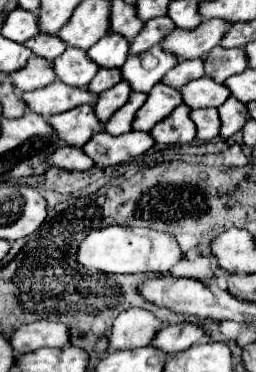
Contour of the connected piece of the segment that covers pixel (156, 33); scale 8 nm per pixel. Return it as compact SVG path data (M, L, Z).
M161 16L155 20L147 20L141 28L141 32L135 36L135 40L131 40L129 44L129 54L131 56L139 56L145 50L149 50L151 46L159 44L171 30L175 30L175 24L171 18Z

